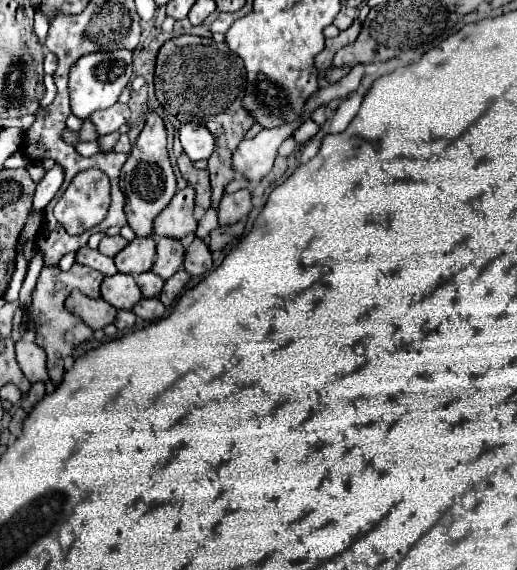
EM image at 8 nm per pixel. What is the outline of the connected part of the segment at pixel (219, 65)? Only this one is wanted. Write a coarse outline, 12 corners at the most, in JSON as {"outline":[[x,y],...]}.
{"outline":[[180,35],[156,57],[160,105],[216,137],[212,207],[252,127],[226,43]]}

